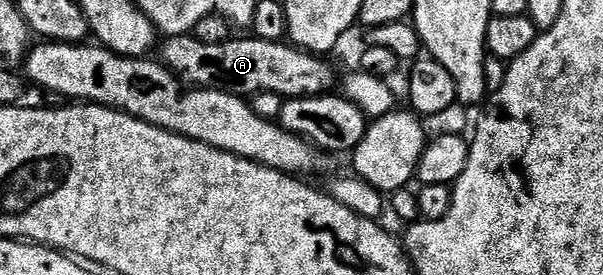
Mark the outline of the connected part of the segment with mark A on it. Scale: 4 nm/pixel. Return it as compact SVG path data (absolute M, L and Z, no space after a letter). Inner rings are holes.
M192 34L166 36L160 44L160 52L162 48L160 62L187 88L211 88L217 92L227 92L243 98L253 98L259 92L276 94L283 98L297 98L299 96L324 96L335 91L334 68L326 61L329 59L296 48L289 42L281 44L264 42L253 34L246 35L243 40L231 38L224 42L200 42L200 38L196 38Z

